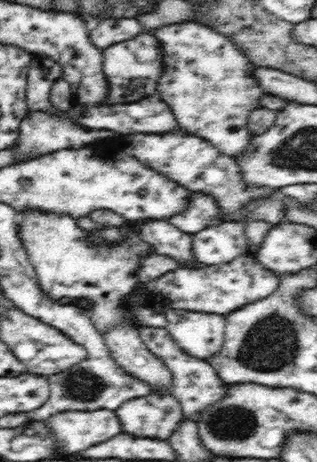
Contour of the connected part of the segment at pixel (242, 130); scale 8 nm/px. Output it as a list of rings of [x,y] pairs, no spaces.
[[[185,21],[153,30],[162,49],[163,72],[157,82],[158,97],[163,98],[177,118],[178,126],[187,133],[208,140],[227,156],[236,157],[252,143],[248,115],[264,95],[261,85],[252,77],[255,66],[228,36],[203,24]]]

